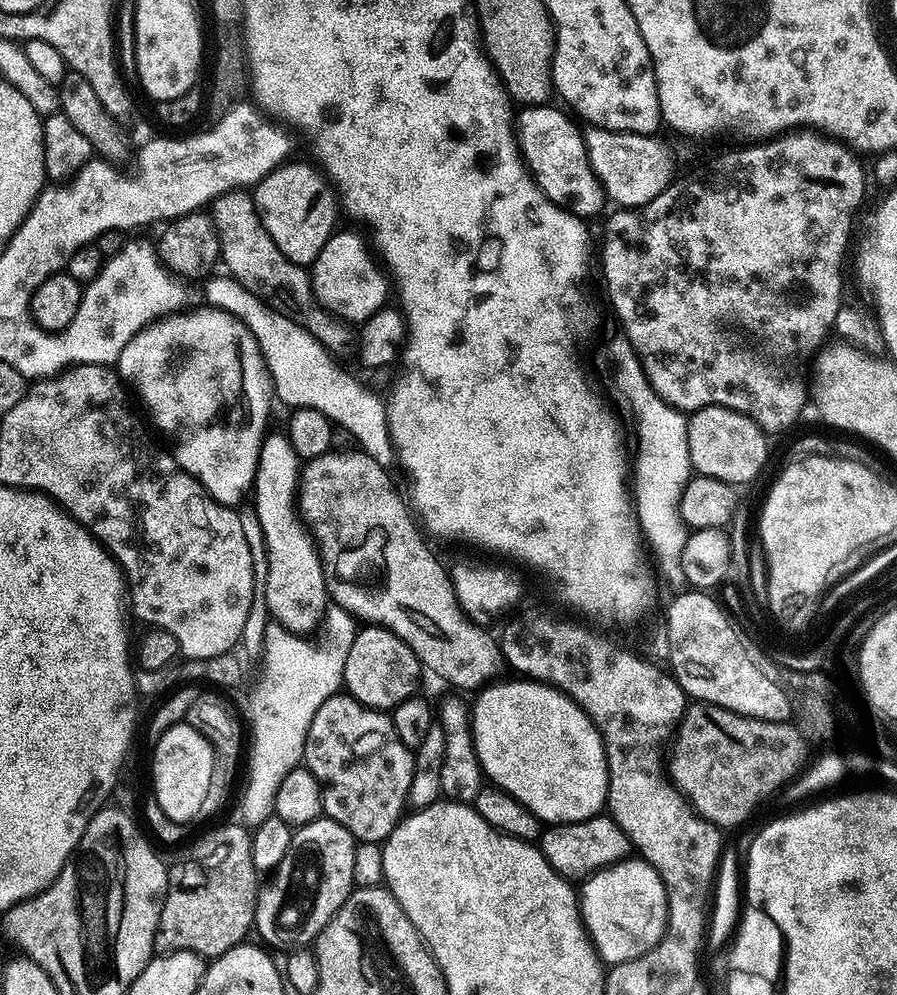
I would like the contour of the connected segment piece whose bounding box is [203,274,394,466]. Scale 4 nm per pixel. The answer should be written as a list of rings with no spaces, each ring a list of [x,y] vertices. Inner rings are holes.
[[[212,274],[203,281],[204,296],[209,305],[222,308],[229,317],[248,327],[260,347],[268,372],[272,375],[272,387],[277,401],[289,404],[289,409],[313,408],[321,411],[333,425],[344,428],[353,435],[355,443],[379,464],[391,465],[394,460],[392,439],[388,434],[388,409],[364,384],[359,384],[348,372],[343,372],[332,361],[333,353],[298,326],[289,316],[275,312],[258,299],[240,280],[227,274]]]

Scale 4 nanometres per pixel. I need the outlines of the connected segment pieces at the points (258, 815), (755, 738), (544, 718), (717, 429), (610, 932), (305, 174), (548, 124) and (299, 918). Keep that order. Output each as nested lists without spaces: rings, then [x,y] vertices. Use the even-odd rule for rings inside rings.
[[[333,607],[330,612],[330,620],[332,616],[332,625],[328,628],[328,641],[325,644],[314,646],[310,644],[309,639],[303,638],[295,632],[286,630],[281,624],[268,622],[264,628],[264,661],[260,664],[260,677],[256,680],[256,685],[252,688],[252,693],[248,696],[248,720],[252,723],[252,732],[250,728],[250,743],[246,748],[246,768],[248,764],[248,785],[244,788],[244,793],[240,796],[240,816],[249,829],[254,829],[262,822],[266,822],[266,818],[270,818],[276,811],[274,806],[274,798],[278,794],[278,786],[282,786],[282,778],[286,778],[286,774],[290,774],[290,770],[301,767],[304,758],[304,746],[306,744],[306,730],[310,728],[310,722],[314,720],[314,714],[318,712],[318,706],[322,706],[322,702],[326,702],[326,698],[337,695],[344,688],[344,663],[346,662],[346,654],[350,654],[350,646],[354,642],[358,631],[357,621],[347,612],[345,608]]]
[[[692,702],[684,709],[684,719],[679,721],[678,727],[674,732],[674,740],[676,736],[676,745],[672,748],[672,760],[670,756],[670,780],[675,787],[679,788],[681,793],[686,797],[689,804],[696,809],[696,815],[701,816],[703,820],[708,820],[721,830],[732,828],[735,824],[740,824],[767,796],[775,797],[777,793],[784,788],[801,771],[800,766],[800,746],[802,747],[802,739],[798,729],[791,723],[781,722],[779,720],[759,720],[758,718],[750,718],[743,716],[737,712],[731,712],[725,708],[718,707],[717,704],[706,704],[703,702]]]
[[[512,678],[516,680],[508,680],[505,684],[501,682],[493,682],[475,693],[476,701],[471,701],[470,715],[472,717],[472,741],[476,747],[476,757],[480,763],[481,773],[485,777],[488,776],[493,785],[501,788],[502,791],[508,792],[518,802],[522,802],[522,806],[526,806],[534,815],[545,825],[554,824],[573,824],[574,822],[582,822],[588,820],[591,816],[599,816],[605,811],[608,802],[608,767],[604,758],[604,737],[595,726],[592,720],[584,711],[568,697],[565,692],[559,692],[557,688],[553,688],[551,684],[542,684],[538,680],[530,680],[527,678]]]
[[[706,406],[688,416],[688,449],[695,475],[718,478],[733,486],[748,484],[764,468],[768,460],[765,432],[746,414],[738,414],[722,406]]]
[[[629,858],[611,864],[578,888],[580,917],[605,965],[630,962],[646,954],[664,937],[668,927],[668,899],[660,876],[645,860]]]
[[[285,162],[265,174],[254,186],[254,199],[262,226],[266,226],[266,234],[274,238],[274,246],[278,246],[290,262],[311,266],[314,258],[318,258],[318,250],[322,250],[337,231],[338,196],[333,185],[311,163],[292,163]]]
[[[528,106],[521,111],[524,112],[521,116],[519,113],[520,154],[528,165],[528,171],[532,173],[546,198],[550,198],[550,202],[581,218],[596,216],[606,205],[606,197],[600,179],[590,166],[581,125],[567,111],[559,112],[552,107]]]
[[[327,818],[293,831],[290,850],[286,850],[286,858],[274,869],[273,880],[269,884],[261,883],[256,893],[254,932],[265,940],[263,943],[269,949],[302,948],[320,935],[353,890],[357,843],[346,826]]]

